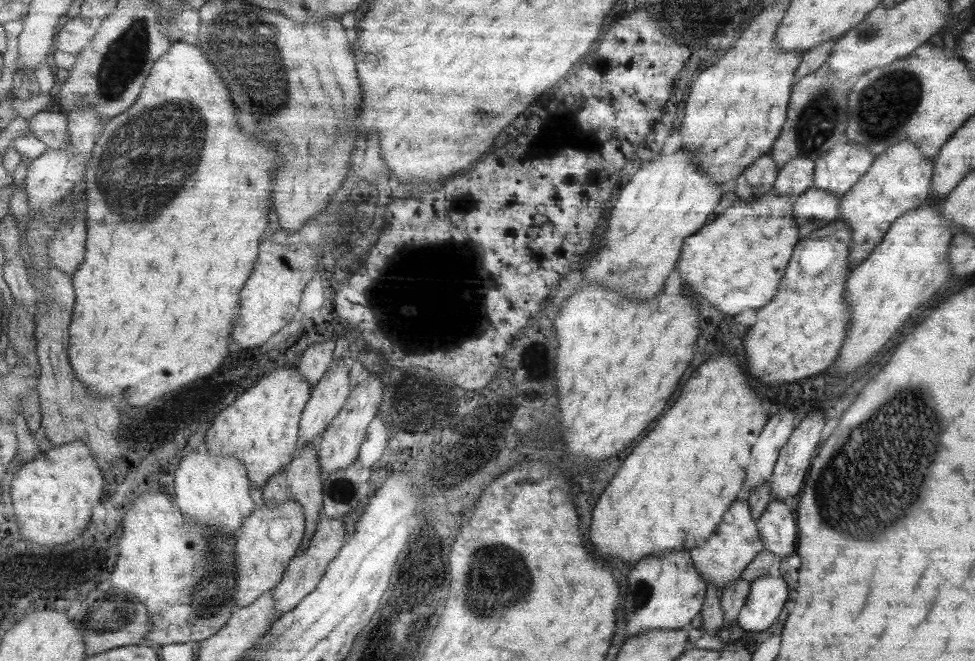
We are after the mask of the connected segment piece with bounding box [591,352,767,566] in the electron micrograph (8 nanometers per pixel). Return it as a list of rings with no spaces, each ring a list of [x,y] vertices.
[[[723,352],[697,366],[685,382],[675,406],[625,460],[609,490],[603,494],[591,530],[595,550],[605,558],[623,558],[635,566],[649,554],[665,550],[689,551],[700,545],[705,537],[715,532],[727,506],[737,498],[743,486],[749,450],[767,422],[761,408],[763,404],[757,398],[757,392],[749,386],[749,378],[735,356]]]

